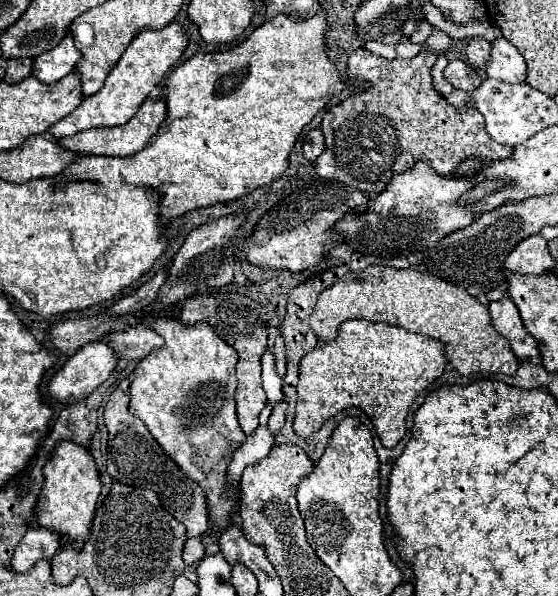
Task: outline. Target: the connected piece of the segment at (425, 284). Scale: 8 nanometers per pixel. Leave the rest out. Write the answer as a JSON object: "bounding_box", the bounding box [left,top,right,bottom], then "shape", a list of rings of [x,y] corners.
{"bounding_box":[309,266,519,376],"shape":[[[367,266],[361,272],[345,274],[331,288],[319,294],[309,326],[319,340],[331,340],[337,334],[339,324],[351,318],[385,322],[389,326],[401,326],[409,332],[441,340],[445,344],[447,362],[463,376],[471,376],[475,372],[501,372],[513,376],[519,366],[509,340],[491,326],[487,306],[459,286],[433,274],[393,270],[387,266]]]}

